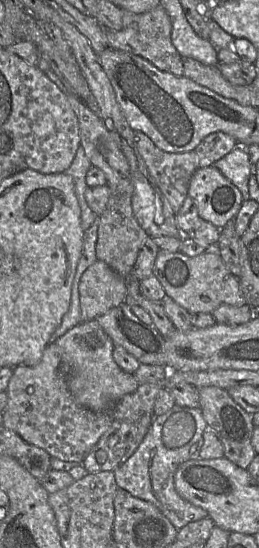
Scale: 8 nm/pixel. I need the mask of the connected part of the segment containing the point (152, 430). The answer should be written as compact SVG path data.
M175 404L165 414L156 416L134 454L113 470L117 486L155 505L177 530L190 522L208 517L206 510L183 499L174 485L177 468L185 461L200 459L203 433L207 427L200 408Z

